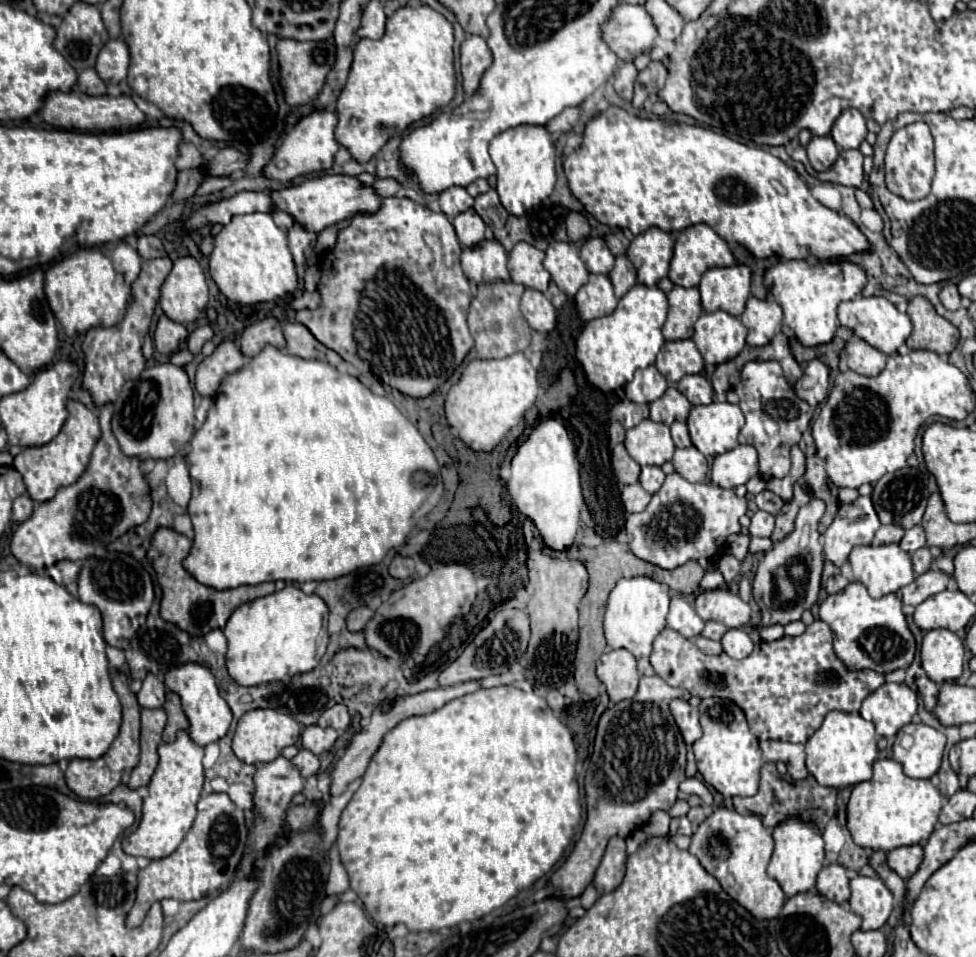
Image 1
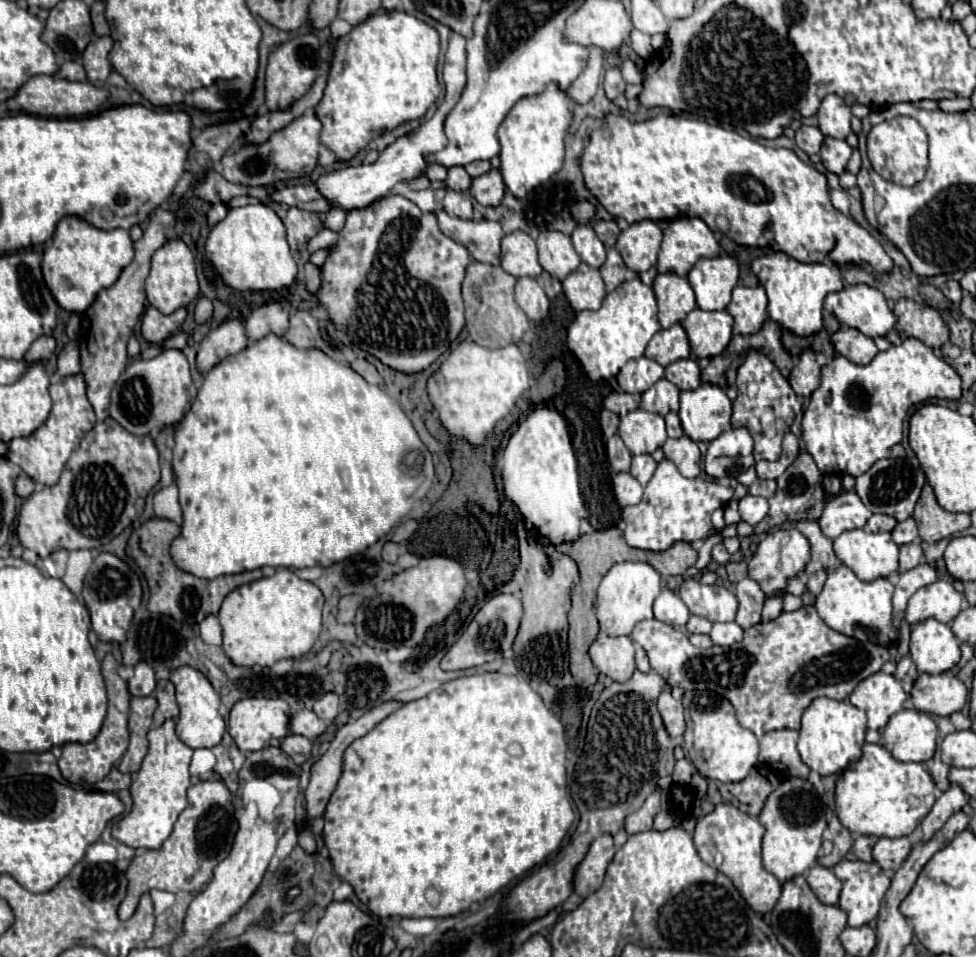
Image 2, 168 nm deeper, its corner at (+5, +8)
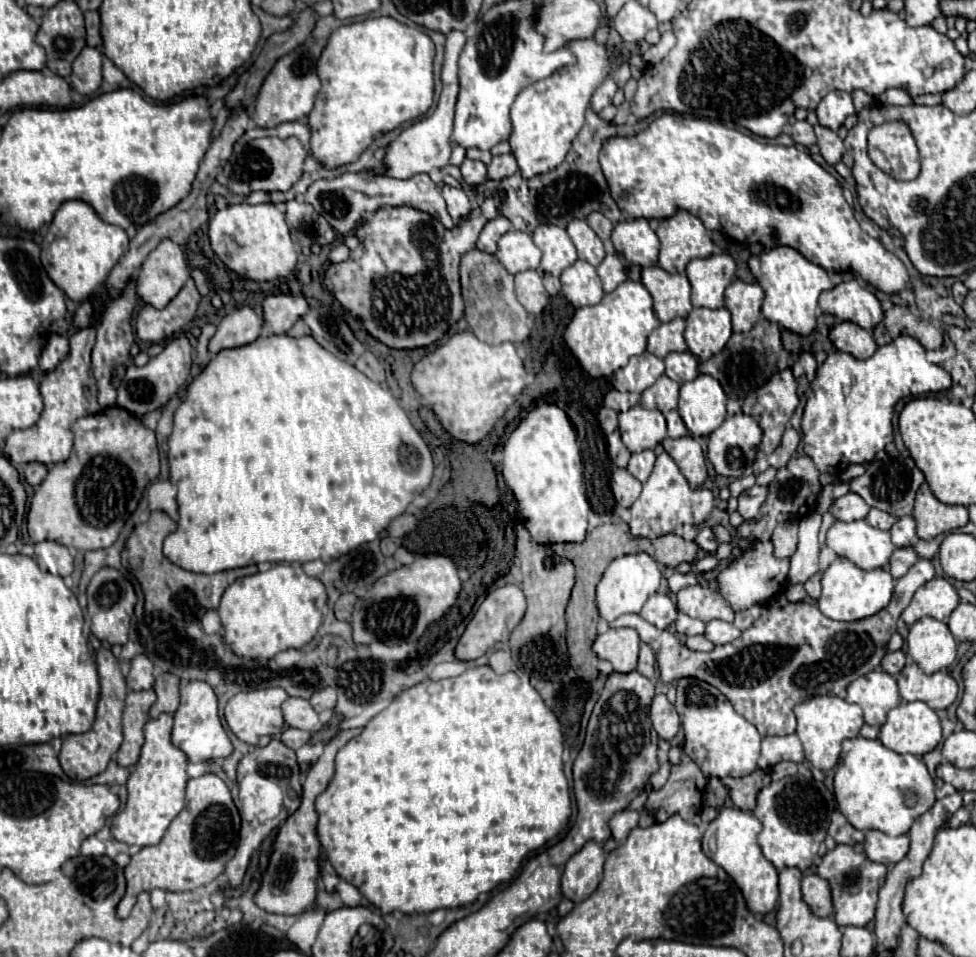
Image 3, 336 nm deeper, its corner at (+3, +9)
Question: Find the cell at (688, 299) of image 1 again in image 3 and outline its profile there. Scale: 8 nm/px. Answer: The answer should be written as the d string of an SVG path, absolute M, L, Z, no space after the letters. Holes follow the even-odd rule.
M659 266L643 268L641 272L643 286L653 296L653 308L661 322L669 322L677 316L685 318L691 306L691 286L685 274L669 274Z

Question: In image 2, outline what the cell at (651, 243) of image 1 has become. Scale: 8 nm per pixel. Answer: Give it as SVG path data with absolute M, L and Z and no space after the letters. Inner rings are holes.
M639 221L639 223L629 225L627 231L619 233L615 249L621 253L625 265L631 271L641 273L641 271L647 271L649 267L653 267L657 263L657 253L659 253L659 247L661 247L661 237L663 237L663 233L661 233L661 229L653 221Z

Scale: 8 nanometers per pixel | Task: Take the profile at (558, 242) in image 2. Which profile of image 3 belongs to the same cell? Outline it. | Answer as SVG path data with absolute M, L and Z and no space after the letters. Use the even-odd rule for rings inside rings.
M541 224L533 232L533 240L543 252L541 266L539 266L543 272L561 276L561 272L577 260L577 250L565 228Z

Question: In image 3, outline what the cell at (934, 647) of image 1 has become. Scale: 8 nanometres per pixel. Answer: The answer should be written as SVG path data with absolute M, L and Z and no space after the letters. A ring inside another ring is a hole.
M929 616L909 628L907 646L907 654L925 674L951 666L957 656L957 642L947 624Z

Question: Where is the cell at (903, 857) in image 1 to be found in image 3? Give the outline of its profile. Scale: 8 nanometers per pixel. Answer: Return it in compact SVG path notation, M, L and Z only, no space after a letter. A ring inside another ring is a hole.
M867 830L865 834L865 854L869 860L879 864L897 864L909 852L909 838L903 836L887 836L879 830Z

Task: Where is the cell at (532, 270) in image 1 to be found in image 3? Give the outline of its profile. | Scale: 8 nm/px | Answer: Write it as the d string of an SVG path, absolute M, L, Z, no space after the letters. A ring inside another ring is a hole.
M509 230L501 236L499 250L495 256L511 274L535 270L541 262L541 250L535 246L531 234L519 230Z

